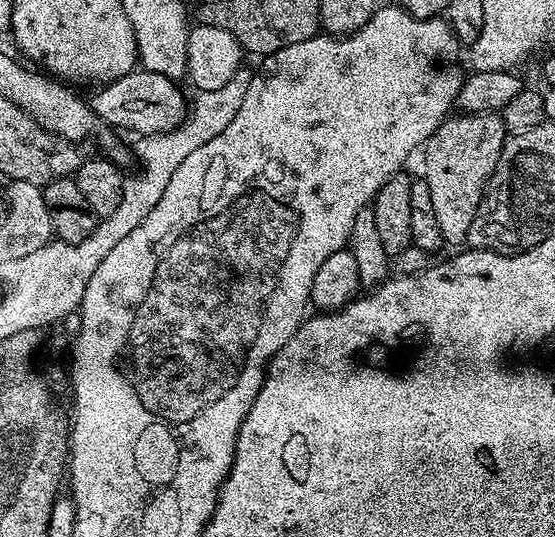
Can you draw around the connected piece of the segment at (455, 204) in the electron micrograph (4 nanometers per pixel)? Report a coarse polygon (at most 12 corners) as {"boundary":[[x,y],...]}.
{"boundary":[[454,113],[424,144],[443,244],[465,244],[507,129]]}

